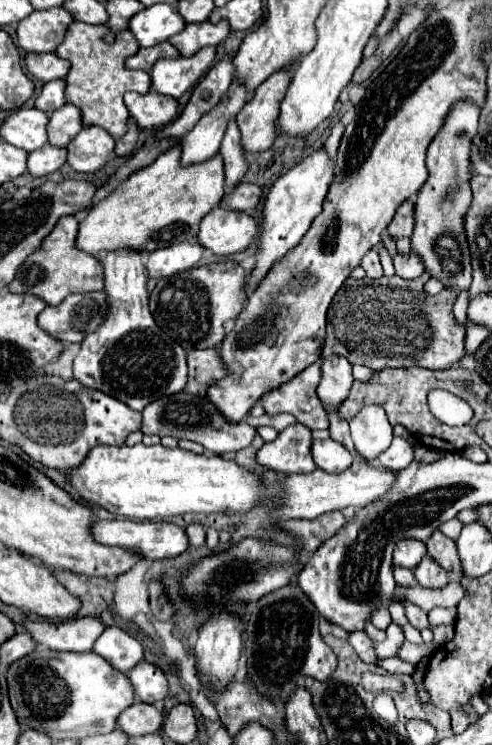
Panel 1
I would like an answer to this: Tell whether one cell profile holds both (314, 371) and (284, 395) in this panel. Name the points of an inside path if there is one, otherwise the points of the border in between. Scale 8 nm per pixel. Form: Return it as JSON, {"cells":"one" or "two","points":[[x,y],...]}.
{"cells":"one","points":[[298,387]]}

